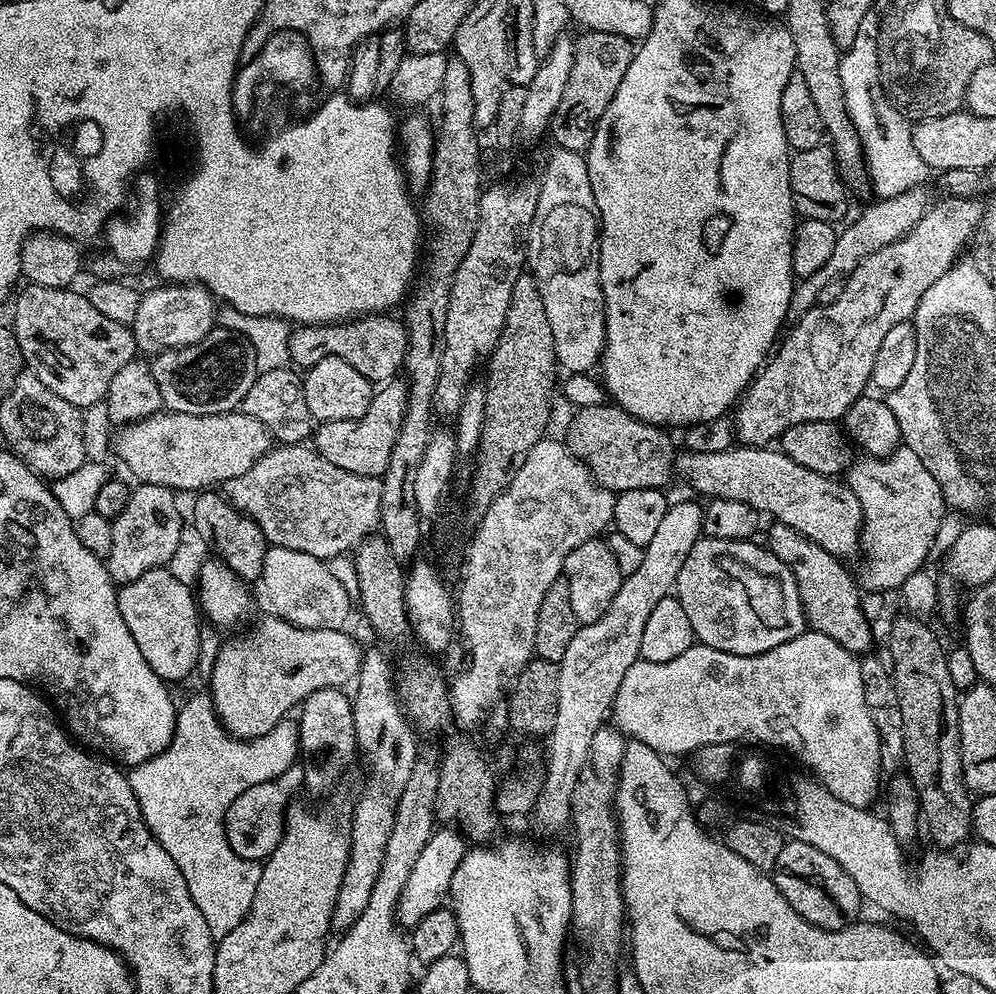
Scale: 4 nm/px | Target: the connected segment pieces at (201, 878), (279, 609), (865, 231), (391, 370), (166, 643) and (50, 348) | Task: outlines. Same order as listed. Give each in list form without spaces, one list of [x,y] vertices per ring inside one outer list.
[[[201,690],[188,696],[177,707],[176,729],[170,746],[154,758],[131,765],[126,775],[146,826],[156,841],[170,854],[174,866],[186,878],[186,890],[194,898],[194,906],[202,910],[213,941],[219,942],[246,918],[258,881],[262,879],[263,863],[243,860],[228,844],[224,835],[224,813],[234,798],[250,786],[279,780],[300,756],[300,725],[285,718],[266,734],[253,740],[231,736],[216,717],[212,697]]]
[[[275,546],[269,547],[268,553],[264,555],[264,565],[260,571],[258,581],[259,587],[264,587],[264,592],[268,595],[268,600],[272,603],[271,611],[282,617],[286,622],[290,622],[299,628],[338,628],[343,629],[344,623],[348,620],[348,611],[352,604],[350,593],[338,582],[330,570],[327,569],[323,560],[314,558],[310,554],[302,554],[298,550],[286,550]]]
[[[917,186],[900,192],[897,196],[875,199],[875,203],[864,209],[853,224],[845,223],[839,229],[834,242],[834,254],[830,254],[830,258],[821,269],[814,270],[814,274],[803,277],[793,287],[792,297],[788,303],[789,317],[799,318],[806,315],[810,309],[817,307],[825,286],[835,280],[844,280],[863,260],[870,258],[870,254],[874,254],[874,250],[882,250],[882,246],[890,246],[890,242],[898,242],[906,235],[930,207],[930,199],[928,200],[924,190],[923,187]]]
[[[392,314],[362,316],[338,324],[305,324],[297,327],[289,338],[289,358],[297,369],[313,368],[322,358],[333,356],[350,362],[358,374],[376,386],[393,379],[403,369],[407,349],[408,330]]]
[[[167,567],[155,568],[142,578],[134,578],[134,582],[119,585],[116,597],[118,598],[118,610],[122,610],[122,618],[126,626],[130,626],[130,634],[134,634],[134,642],[138,642],[138,650],[142,650],[142,658],[158,674],[161,680],[184,680],[196,668],[200,660],[200,624],[202,625],[202,613],[198,607],[197,597],[193,589],[188,588],[175,576],[168,572]]]
[[[29,283],[23,287],[15,293],[11,305],[10,327],[18,338],[18,346],[22,346],[27,371],[33,372],[42,386],[54,390],[58,398],[66,398],[76,408],[87,410],[99,400],[101,403],[108,395],[114,374],[126,362],[137,359],[131,327],[94,310],[83,291]]]

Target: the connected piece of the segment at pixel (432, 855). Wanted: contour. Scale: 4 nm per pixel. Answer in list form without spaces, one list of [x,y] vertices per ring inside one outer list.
[[[448,824],[433,831],[426,846],[422,848],[418,861],[414,864],[396,904],[396,921],[403,929],[415,928],[426,914],[443,907],[450,894],[449,886],[453,880],[454,871],[461,864],[467,851],[467,841],[457,827]]]

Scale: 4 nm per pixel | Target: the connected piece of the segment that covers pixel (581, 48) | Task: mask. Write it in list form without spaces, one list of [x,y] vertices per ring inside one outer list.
[[[581,31],[575,37],[574,66],[570,66],[570,78],[566,82],[566,90],[562,90],[562,98],[558,101],[558,110],[554,110],[550,125],[550,136],[556,139],[556,148],[565,148],[575,152],[587,153],[590,142],[594,138],[594,130],[606,114],[606,106],[618,94],[618,86],[622,86],[622,78],[626,78],[626,70],[634,55],[633,41],[618,34],[606,34],[592,31]]]

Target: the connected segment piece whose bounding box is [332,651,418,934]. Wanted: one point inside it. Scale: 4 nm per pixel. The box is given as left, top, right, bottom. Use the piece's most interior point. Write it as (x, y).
(385, 737)

